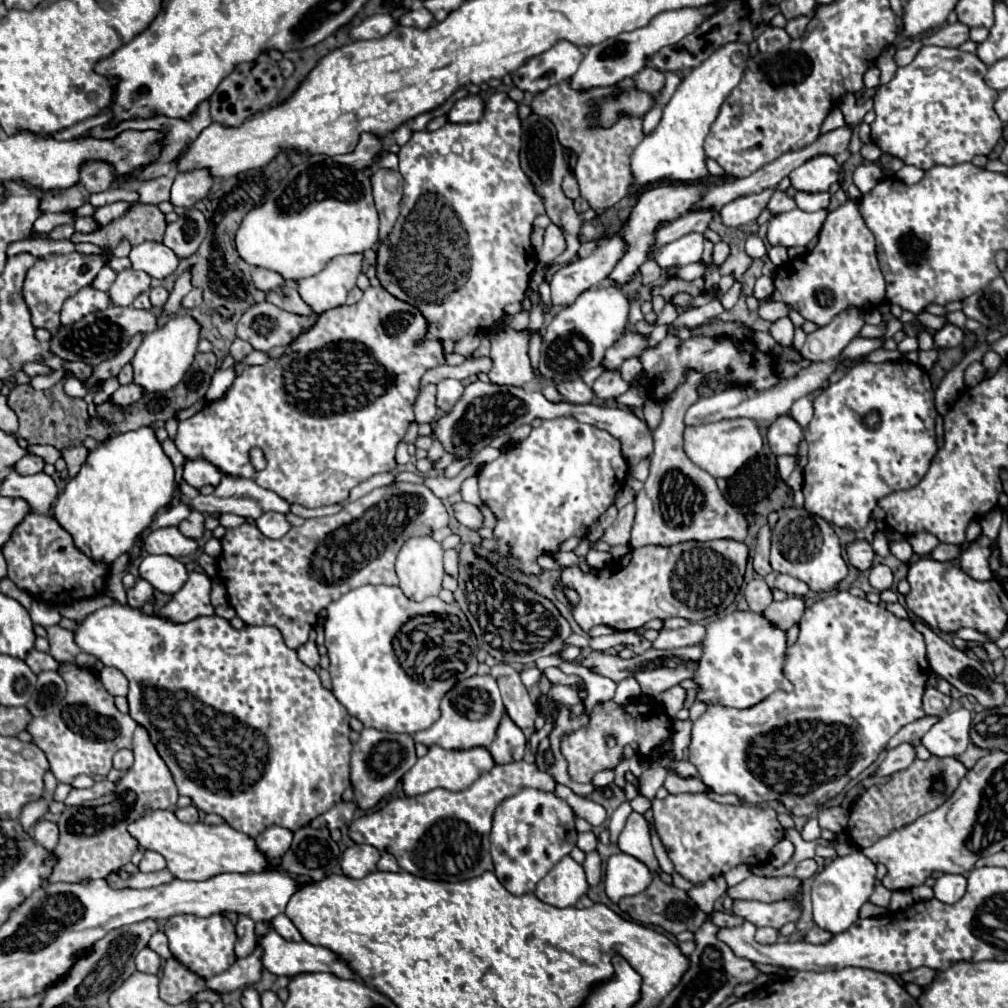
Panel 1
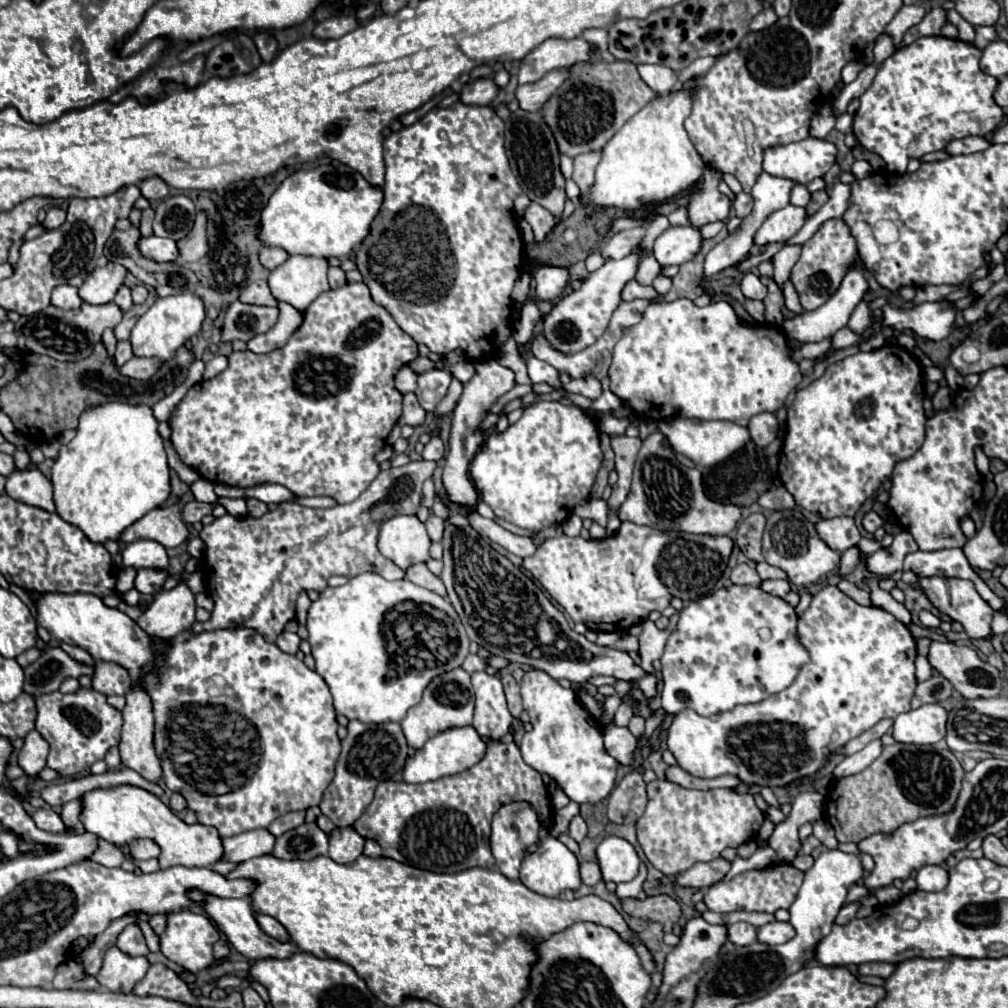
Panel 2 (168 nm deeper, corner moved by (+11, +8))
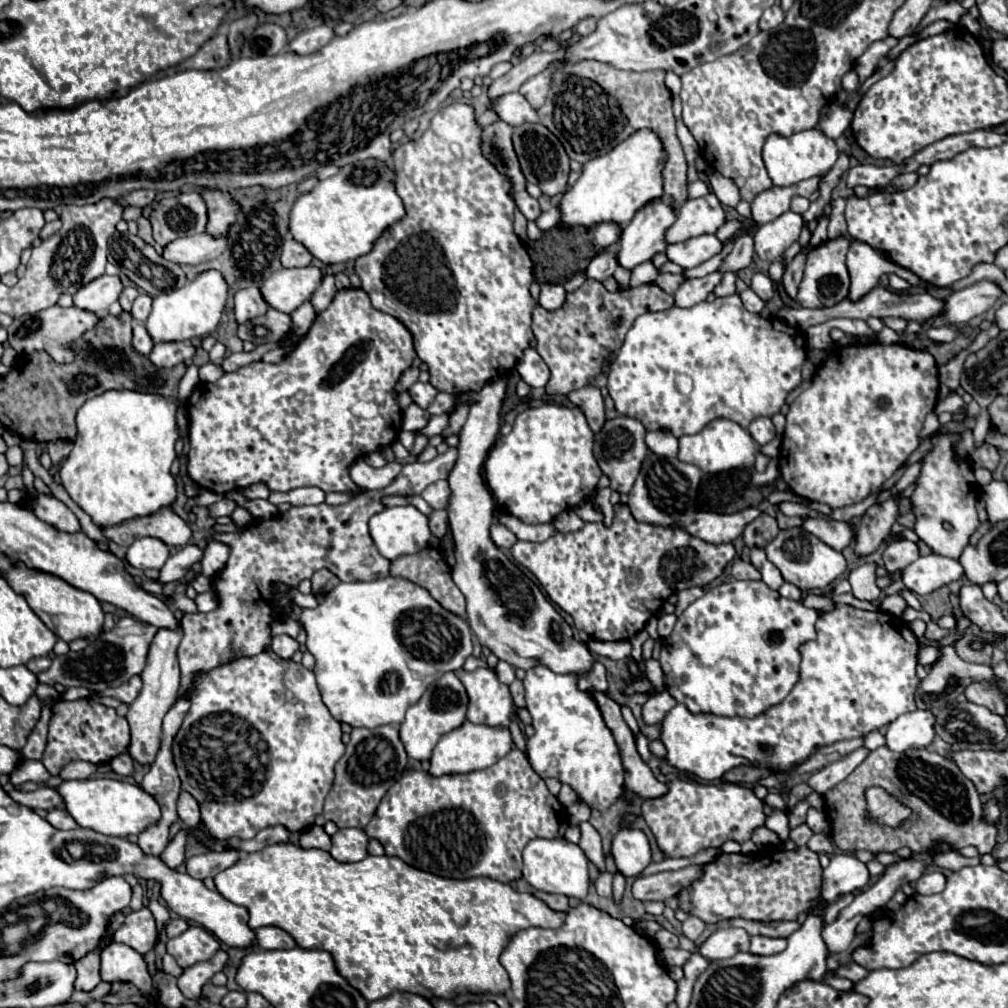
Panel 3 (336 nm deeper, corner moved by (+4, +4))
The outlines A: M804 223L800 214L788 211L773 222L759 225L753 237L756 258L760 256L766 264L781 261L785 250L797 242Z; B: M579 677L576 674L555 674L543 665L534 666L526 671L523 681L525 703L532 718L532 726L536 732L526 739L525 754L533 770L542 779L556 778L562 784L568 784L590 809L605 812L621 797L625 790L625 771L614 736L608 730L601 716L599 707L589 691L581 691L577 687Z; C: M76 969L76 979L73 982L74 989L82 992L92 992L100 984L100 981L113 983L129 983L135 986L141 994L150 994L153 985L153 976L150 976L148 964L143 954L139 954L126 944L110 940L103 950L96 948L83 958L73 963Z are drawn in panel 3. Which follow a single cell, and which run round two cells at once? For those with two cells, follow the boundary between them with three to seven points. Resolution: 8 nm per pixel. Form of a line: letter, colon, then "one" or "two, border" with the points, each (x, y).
A: one
B: one
C: two, border (101, 950), (99, 969), (101, 979)

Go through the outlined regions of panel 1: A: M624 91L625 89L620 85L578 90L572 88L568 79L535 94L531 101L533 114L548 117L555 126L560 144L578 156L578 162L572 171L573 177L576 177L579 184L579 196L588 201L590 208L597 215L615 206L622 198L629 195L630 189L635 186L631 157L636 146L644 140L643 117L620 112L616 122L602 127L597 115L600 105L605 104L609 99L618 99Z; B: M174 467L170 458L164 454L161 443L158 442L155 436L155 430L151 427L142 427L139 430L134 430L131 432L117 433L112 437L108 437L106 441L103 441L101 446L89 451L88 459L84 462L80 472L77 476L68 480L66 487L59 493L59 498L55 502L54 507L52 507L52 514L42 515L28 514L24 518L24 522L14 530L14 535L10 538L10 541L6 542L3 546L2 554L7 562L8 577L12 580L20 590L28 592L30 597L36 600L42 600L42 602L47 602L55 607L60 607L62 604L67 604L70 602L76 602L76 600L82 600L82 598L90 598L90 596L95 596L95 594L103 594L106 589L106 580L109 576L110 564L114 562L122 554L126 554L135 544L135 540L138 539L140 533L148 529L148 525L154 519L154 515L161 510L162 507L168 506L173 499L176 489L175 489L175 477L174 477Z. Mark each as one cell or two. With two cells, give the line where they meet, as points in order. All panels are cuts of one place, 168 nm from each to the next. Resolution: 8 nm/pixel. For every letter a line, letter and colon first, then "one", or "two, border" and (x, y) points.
A: one
B: two, border (52, 514), (81, 553), (95, 562), (100, 561), (109, 565)

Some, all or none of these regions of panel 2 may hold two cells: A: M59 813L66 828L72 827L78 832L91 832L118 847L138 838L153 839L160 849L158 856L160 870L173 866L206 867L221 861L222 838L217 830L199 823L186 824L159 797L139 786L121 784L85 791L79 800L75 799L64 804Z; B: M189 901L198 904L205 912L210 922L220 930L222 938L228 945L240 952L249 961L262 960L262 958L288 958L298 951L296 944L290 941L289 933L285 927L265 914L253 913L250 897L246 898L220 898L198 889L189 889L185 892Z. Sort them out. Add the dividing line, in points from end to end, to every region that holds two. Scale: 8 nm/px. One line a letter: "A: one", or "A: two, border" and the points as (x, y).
A: two, border (79, 799), (80, 812), (77, 815), (77, 819), (85, 830)
B: two, border (256, 913), (254, 919), (264, 933), (278, 941), (289, 941)

